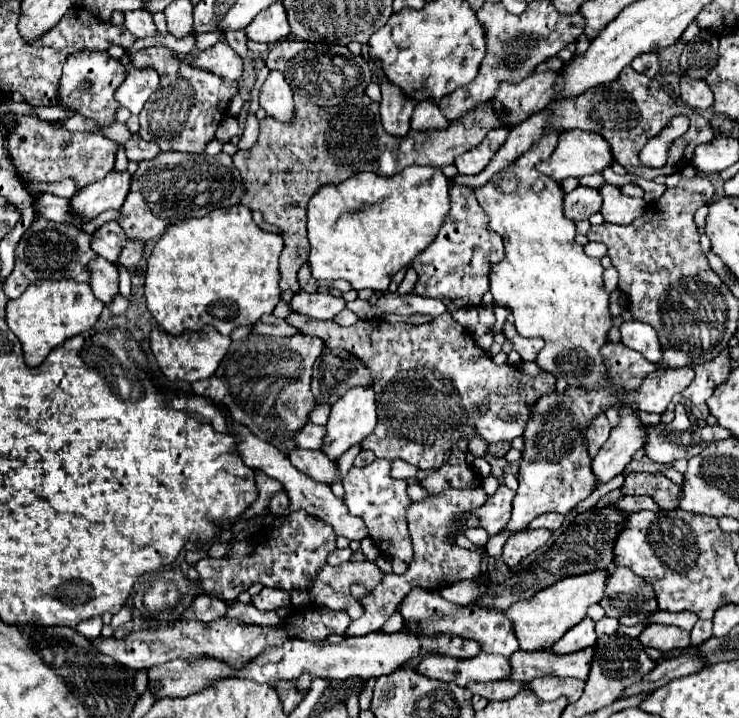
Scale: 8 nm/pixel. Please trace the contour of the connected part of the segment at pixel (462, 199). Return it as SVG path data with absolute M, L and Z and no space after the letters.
M451 187L451 211L439 229L435 241L413 261L419 275L415 293L421 297L437 297L447 305L447 311L461 307L479 307L481 297L489 289L489 269L503 259L501 236L488 230L488 216L478 204L474 191L467 187Z

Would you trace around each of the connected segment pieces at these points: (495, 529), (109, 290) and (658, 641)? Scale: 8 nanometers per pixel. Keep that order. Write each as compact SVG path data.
M499 485L499 489L487 497L487 503L479 509L475 509L475 517L479 519L479 527L487 531L487 535L499 533L507 519L511 519L511 501L515 497L515 491L511 491L505 485Z
M97 257L91 261L91 289L95 293L95 297L99 301L105 303L105 307L109 307L113 303L113 299L119 293L119 271L117 265L109 263L103 257Z
M649 625L639 635L639 641L645 647L655 647L659 651L671 651L671 649L685 649L691 645L689 631L683 631L673 625Z

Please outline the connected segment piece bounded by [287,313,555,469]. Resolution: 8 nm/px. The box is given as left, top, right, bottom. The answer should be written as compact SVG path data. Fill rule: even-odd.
M291 313L287 323L299 329L299 333L307 333L323 339L327 347L339 347L359 357L363 365L371 371L375 403L377 403L377 425L371 435L367 435L359 445L361 449L371 449L377 457L383 459L403 459L419 469L439 469L447 461L447 453L451 453L453 445L461 439L471 441L477 433L487 443L513 441L523 435L525 423L529 419L533 403L549 391L555 391L555 377L551 373L541 373L537 377L525 375L521 369L513 365L495 365L491 357L477 345L475 337L461 327L449 313L439 315L427 325L407 325L407 323L387 323L381 319L375 321L357 321L351 327L339 327L335 321L319 321L305 319L299 313ZM489 399L489 407L481 413L481 403Z

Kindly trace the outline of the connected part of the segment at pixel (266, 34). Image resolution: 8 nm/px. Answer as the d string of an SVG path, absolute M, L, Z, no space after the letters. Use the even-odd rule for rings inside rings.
M273 3L267 7L251 25L245 29L247 39L257 41L257 43L277 43L289 35L289 23L287 23L287 13L281 3Z

